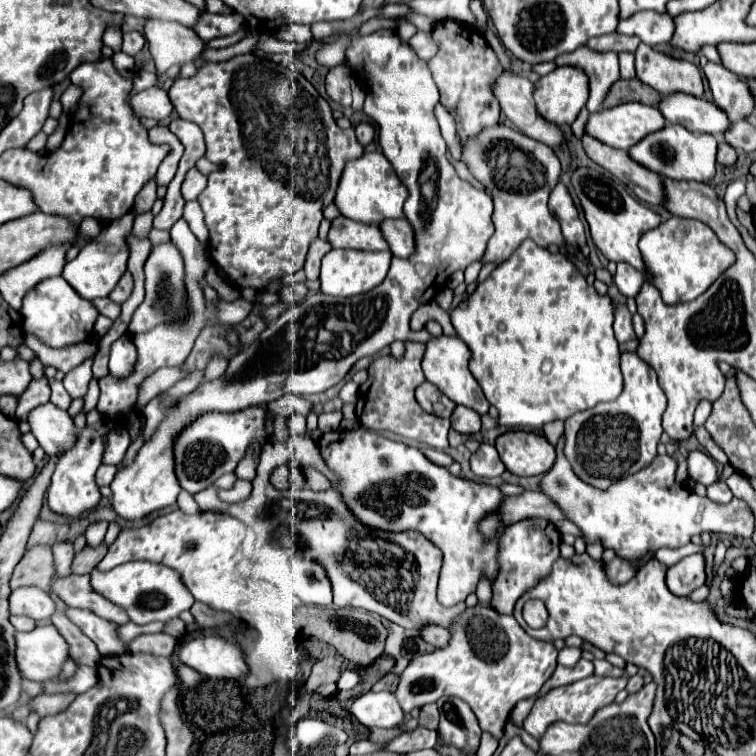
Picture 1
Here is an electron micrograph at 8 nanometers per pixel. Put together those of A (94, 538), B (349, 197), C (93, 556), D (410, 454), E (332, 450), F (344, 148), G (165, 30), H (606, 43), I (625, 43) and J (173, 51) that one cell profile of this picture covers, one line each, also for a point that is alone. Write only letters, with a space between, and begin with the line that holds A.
A
B
C
D E
F
G J
H I

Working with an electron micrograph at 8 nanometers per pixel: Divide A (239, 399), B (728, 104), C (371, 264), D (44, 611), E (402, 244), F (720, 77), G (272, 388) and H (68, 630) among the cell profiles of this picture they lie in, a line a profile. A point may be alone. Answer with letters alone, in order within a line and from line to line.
A G
B F
C
D
E
H

